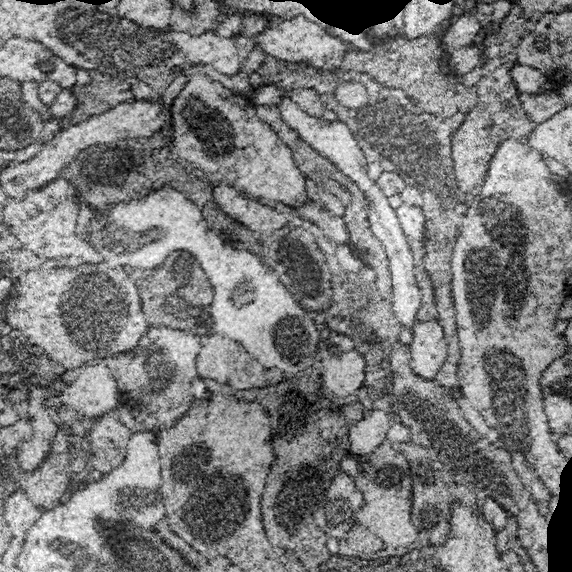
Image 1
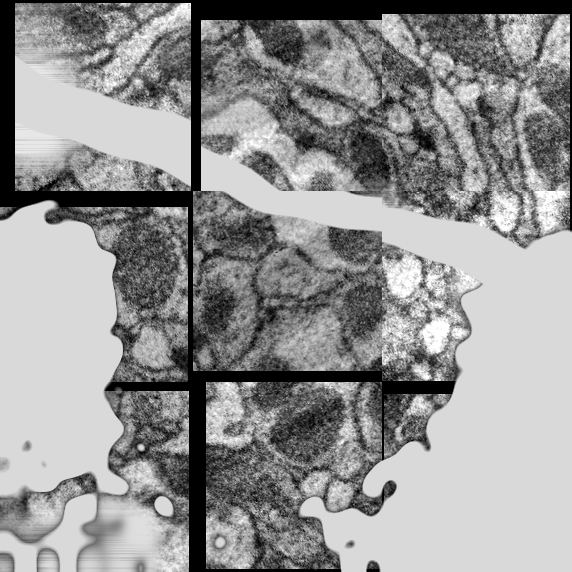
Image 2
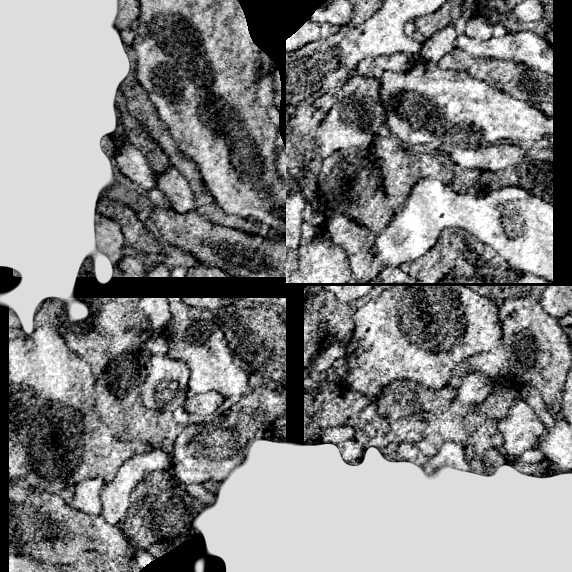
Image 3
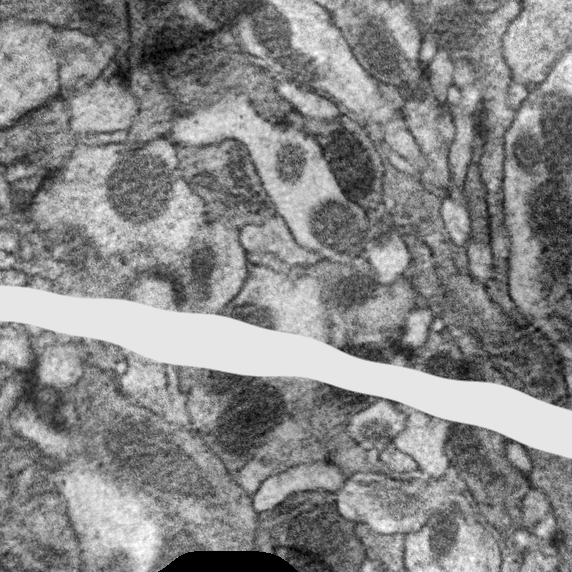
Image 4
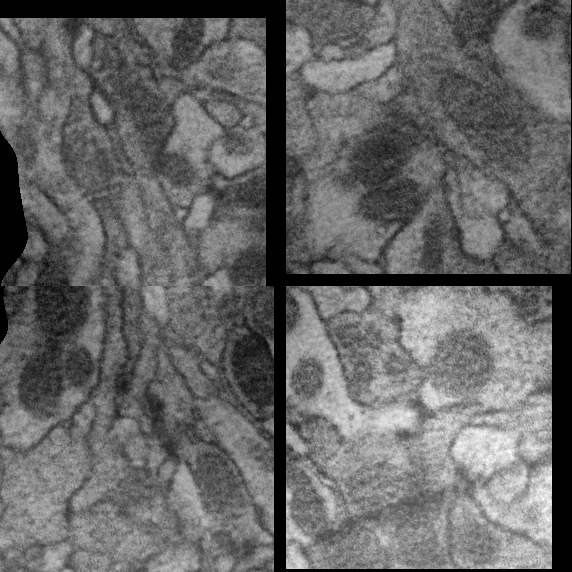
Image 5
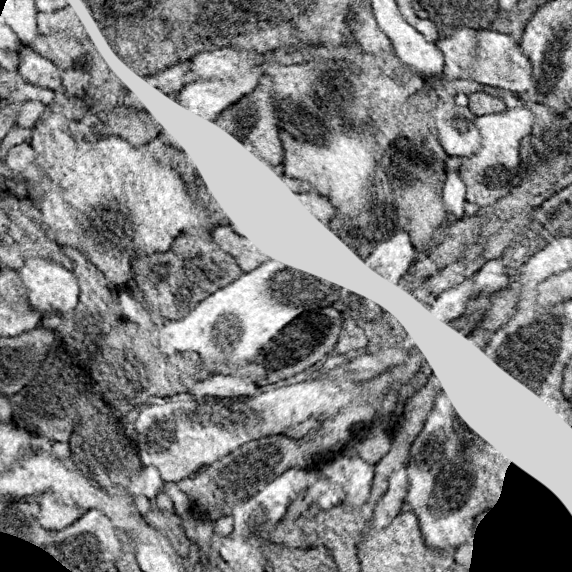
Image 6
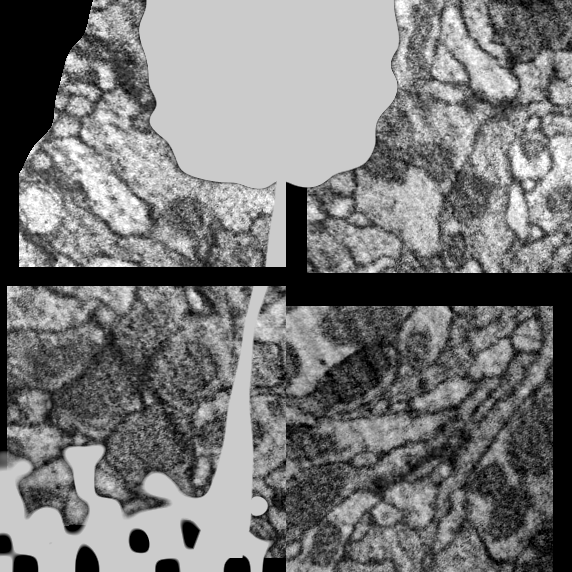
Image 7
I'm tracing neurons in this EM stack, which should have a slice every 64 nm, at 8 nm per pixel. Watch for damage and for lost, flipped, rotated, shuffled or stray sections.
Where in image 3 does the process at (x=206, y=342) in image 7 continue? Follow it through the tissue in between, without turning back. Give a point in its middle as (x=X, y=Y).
(x=378, y=191)

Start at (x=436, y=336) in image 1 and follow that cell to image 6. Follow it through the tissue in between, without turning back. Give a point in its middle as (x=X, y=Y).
(x=489, y=278)

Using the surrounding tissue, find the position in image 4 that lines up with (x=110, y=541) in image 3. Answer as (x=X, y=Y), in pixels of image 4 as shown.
(x=246, y=523)

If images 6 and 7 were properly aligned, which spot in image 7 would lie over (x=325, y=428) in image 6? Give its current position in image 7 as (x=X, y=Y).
(x=382, y=458)

